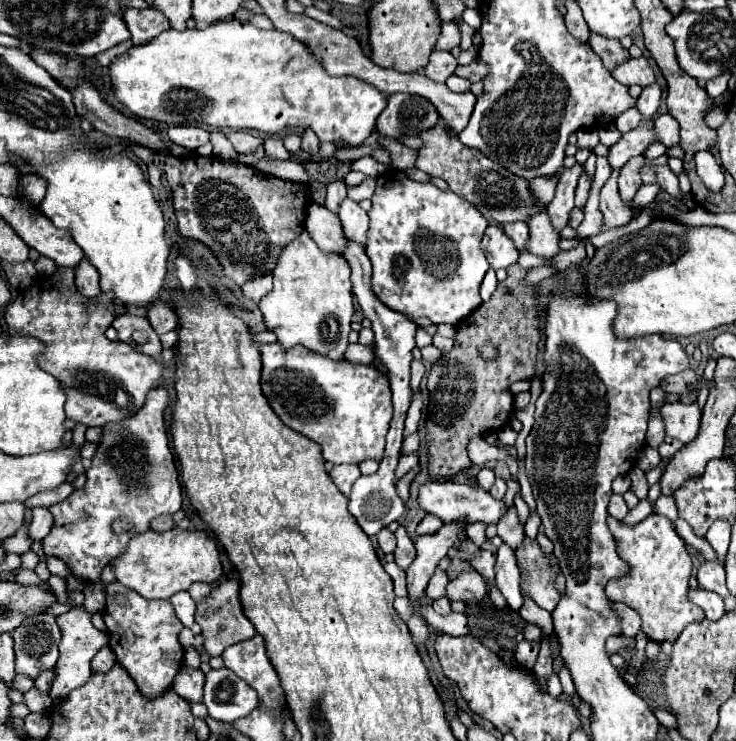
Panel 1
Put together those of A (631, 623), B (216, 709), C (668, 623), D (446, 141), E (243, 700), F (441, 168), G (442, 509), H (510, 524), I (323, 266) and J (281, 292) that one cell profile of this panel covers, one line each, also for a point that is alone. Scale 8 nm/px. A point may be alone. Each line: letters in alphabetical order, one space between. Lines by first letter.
A
B E
C
D F
G
H
I J

